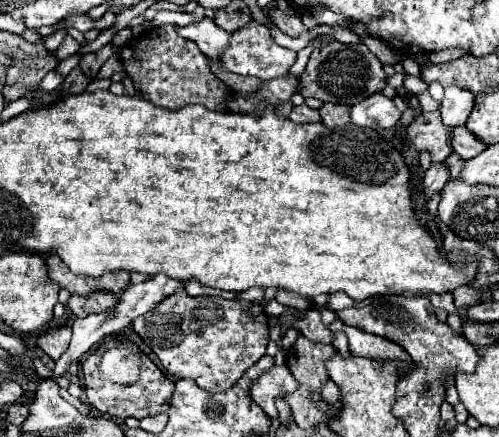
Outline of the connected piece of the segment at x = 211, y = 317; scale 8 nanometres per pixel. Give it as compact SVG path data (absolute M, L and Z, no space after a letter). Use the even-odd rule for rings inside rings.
M177 290L149 314L133 320L135 332L151 346L163 368L179 378L195 380L207 392L225 392L267 350L269 316L261 304L247 300L223 300L219 296L189 296Z

